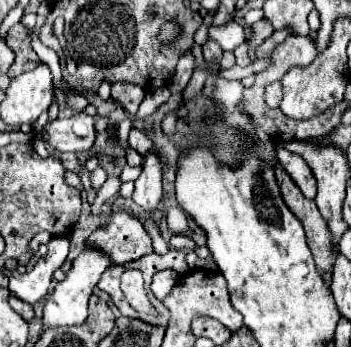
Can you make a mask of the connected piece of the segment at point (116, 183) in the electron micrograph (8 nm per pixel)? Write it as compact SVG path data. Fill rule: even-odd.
M119 177L107 178L105 183L99 189L95 201L91 205L93 215L96 216L102 215L101 211L102 205L107 201L107 199L110 199L111 197L115 196L118 193L121 184L122 182Z

